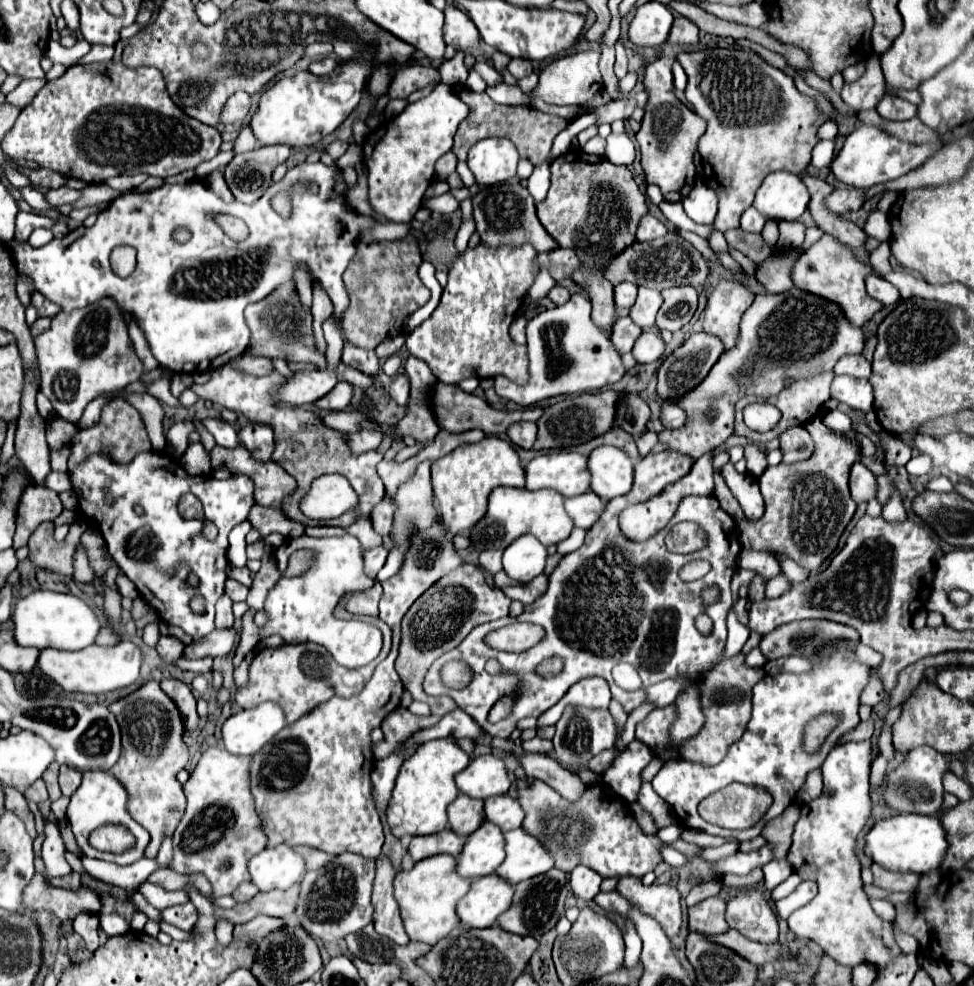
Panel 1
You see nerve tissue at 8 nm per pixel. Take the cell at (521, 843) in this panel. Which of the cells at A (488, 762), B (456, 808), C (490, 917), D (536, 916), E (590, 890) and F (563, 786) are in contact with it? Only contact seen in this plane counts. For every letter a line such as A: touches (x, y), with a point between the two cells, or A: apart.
A: apart
B: apart
C: touches (504, 879)
D: touches (533, 876)
E: apart
F: apart

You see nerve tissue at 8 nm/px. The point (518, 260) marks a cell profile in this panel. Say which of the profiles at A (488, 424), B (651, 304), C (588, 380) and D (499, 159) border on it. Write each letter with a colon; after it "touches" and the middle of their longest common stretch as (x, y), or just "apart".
A: touches (447, 383)
B: apart
C: touches (527, 371)
D: apart

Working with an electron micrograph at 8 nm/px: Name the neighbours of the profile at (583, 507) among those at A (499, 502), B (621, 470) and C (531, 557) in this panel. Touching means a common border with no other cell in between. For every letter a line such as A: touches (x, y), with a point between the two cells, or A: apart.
A: touches (568, 513)
B: touches (598, 495)
C: apart

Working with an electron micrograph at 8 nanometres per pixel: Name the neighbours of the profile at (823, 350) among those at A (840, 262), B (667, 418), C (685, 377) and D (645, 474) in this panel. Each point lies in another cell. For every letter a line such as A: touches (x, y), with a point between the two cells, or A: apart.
A: touches (829, 301)
B: touches (686, 419)
C: touches (701, 382)
D: touches (683, 453)

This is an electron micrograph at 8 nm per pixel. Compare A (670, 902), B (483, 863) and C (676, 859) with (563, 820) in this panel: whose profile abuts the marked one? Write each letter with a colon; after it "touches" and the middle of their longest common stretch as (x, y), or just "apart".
A: touches (630, 875)
B: apart
C: touches (659, 852)

